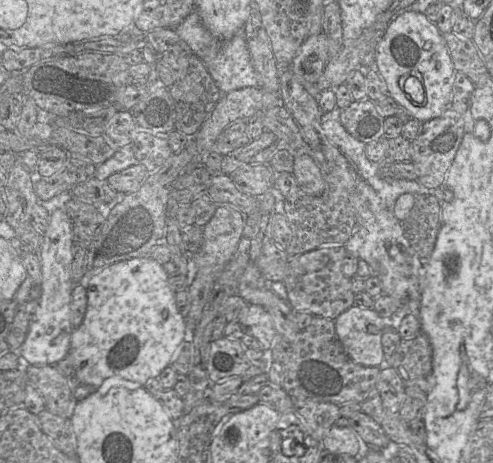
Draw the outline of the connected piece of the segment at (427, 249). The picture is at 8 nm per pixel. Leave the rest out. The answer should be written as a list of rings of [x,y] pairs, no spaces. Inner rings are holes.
[[[416,195],[414,205],[401,222],[404,235],[422,261],[435,247],[441,225],[441,203],[432,195]]]

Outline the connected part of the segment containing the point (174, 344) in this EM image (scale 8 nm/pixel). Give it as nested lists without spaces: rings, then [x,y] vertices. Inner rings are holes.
[[[150,256],[132,258],[120,261],[104,267],[101,271],[95,274],[86,287],[87,290],[87,309],[82,323],[73,329],[68,356],[73,361],[73,366],[76,373],[76,378],[80,383],[89,385],[98,389],[102,383],[113,376],[118,376],[122,379],[137,382],[142,386],[152,378],[158,378],[161,372],[171,365],[172,358],[176,355],[179,345],[184,341],[186,319],[179,313],[176,307],[175,294],[169,285],[169,276],[166,273],[162,264]]]

